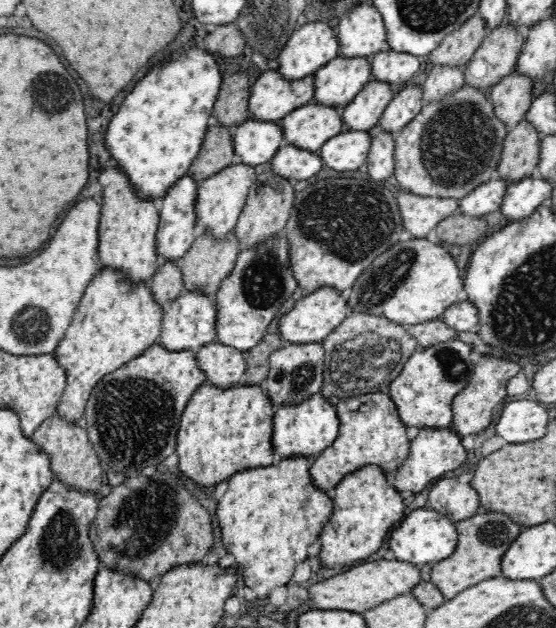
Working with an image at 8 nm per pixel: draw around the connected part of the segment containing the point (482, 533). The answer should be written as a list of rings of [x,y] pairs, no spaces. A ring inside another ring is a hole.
[[[500,512],[477,514],[472,518],[456,522],[455,526],[458,530],[455,552],[449,558],[438,562],[430,573],[430,580],[437,585],[439,592],[443,593],[446,599],[455,598],[459,592],[479,584],[486,578],[501,577],[499,566],[503,554],[522,530],[527,529]]]

